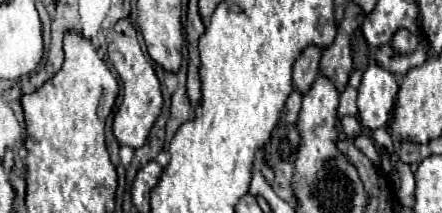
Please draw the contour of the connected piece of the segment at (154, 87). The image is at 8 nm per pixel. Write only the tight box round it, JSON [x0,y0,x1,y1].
[107,20,163,150]

